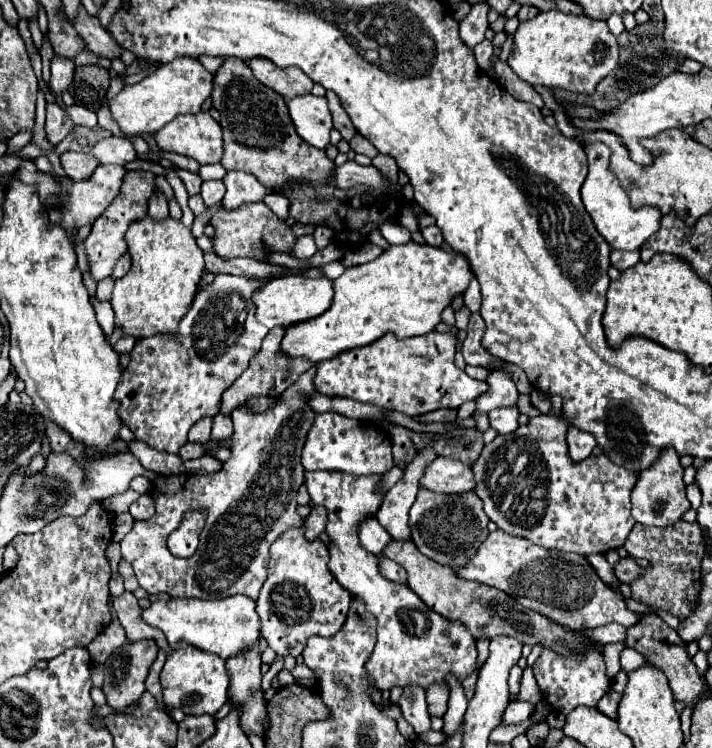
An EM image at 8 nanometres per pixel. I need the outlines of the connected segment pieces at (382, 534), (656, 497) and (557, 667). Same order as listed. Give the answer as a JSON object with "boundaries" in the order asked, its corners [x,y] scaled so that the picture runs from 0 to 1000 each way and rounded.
{"boundaries":[[[[518,691],[507,699],[504,705],[504,723],[507,729],[518,737],[518,739],[527,739],[532,742],[538,737],[538,731],[549,723],[546,713],[532,702],[532,697],[527,691]]],[[[934,598],[931,608],[909,624],[909,630],[897,632],[895,648],[886,659],[886,689],[900,702],[920,702],[920,705],[940,705],[956,694],[962,683],[968,683],[968,670],[962,664],[962,646],[959,646],[959,624],[954,619],[954,608],[945,598]]],[[[765,868],[760,873],[760,878],[751,884],[749,902],[751,902],[751,908],[763,924],[765,937],[774,943],[774,948],[794,953],[794,956],[813,943],[836,945],[838,937],[855,924],[855,916],[858,916],[853,902],[850,902],[847,876],[841,870],[833,870],[833,868],[824,873],[802,876],[802,878],[791,878],[779,870]]]]}

